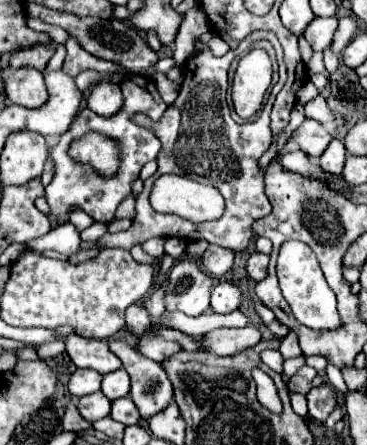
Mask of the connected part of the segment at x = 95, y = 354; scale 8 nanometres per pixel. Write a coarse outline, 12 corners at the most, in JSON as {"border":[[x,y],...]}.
{"border":[[62,337],[76,367],[102,375],[122,367],[106,341]]}

